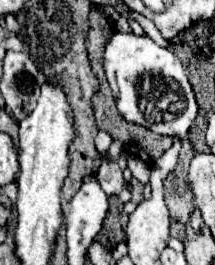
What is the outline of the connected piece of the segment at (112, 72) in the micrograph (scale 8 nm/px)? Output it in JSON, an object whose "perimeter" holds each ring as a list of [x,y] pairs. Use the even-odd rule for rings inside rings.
{"perimeter":[[[114,32],[104,50],[104,72],[112,88],[116,108],[124,120],[172,138],[184,138],[188,134],[198,106],[182,62],[168,48],[158,46],[150,36]],[[154,78],[168,78],[170,82],[166,84],[162,98],[150,96],[150,92],[154,92]]]}

